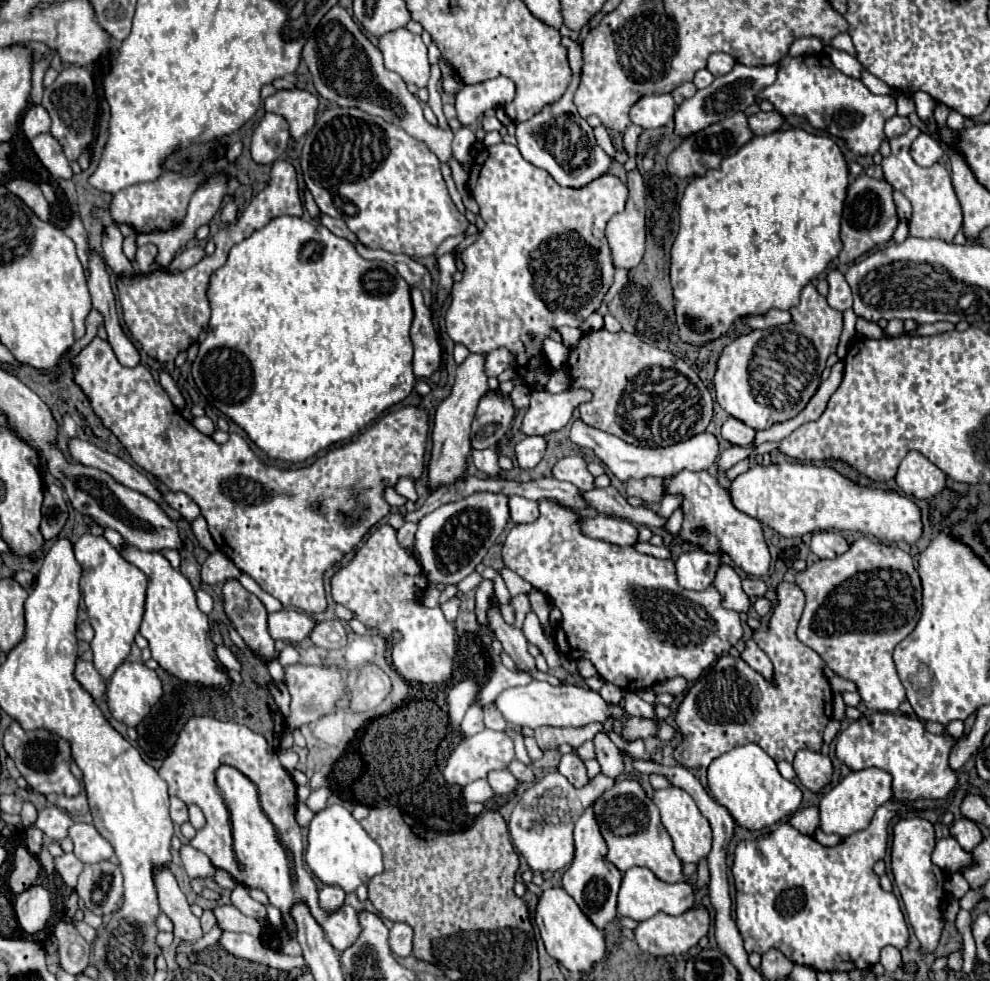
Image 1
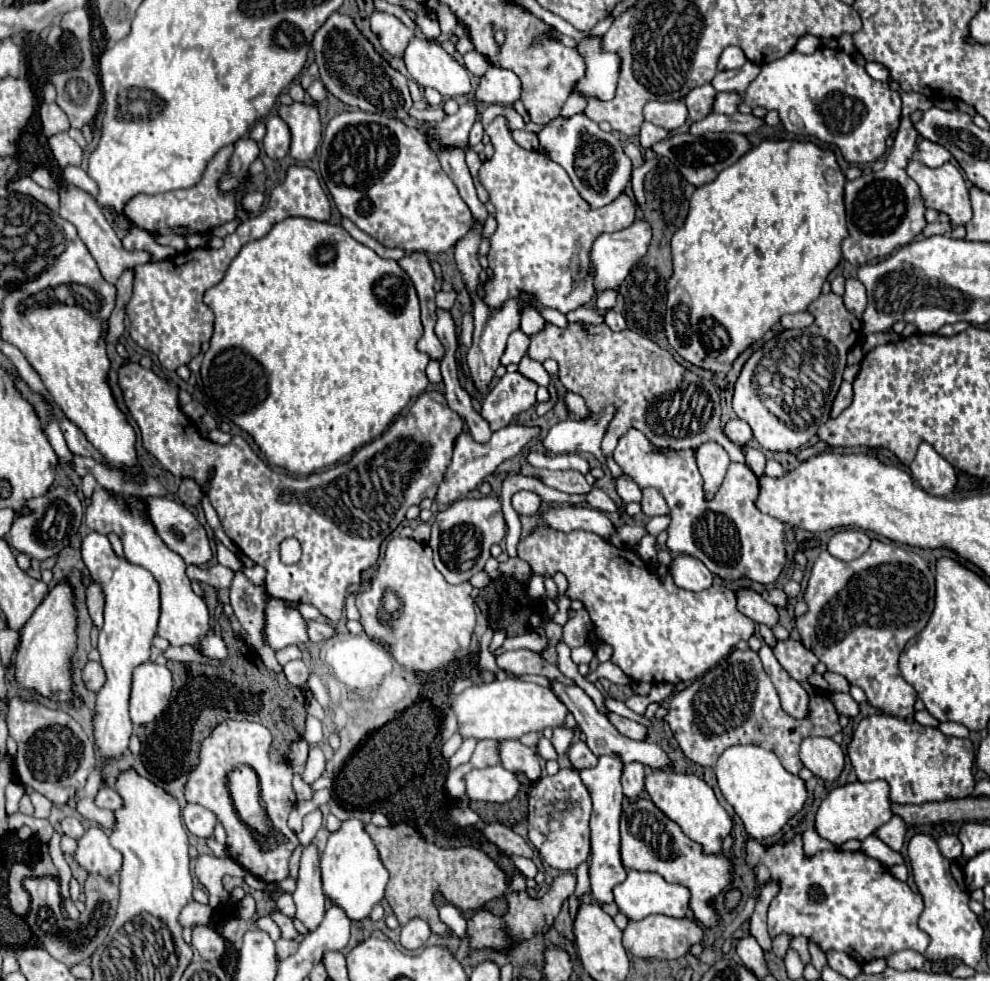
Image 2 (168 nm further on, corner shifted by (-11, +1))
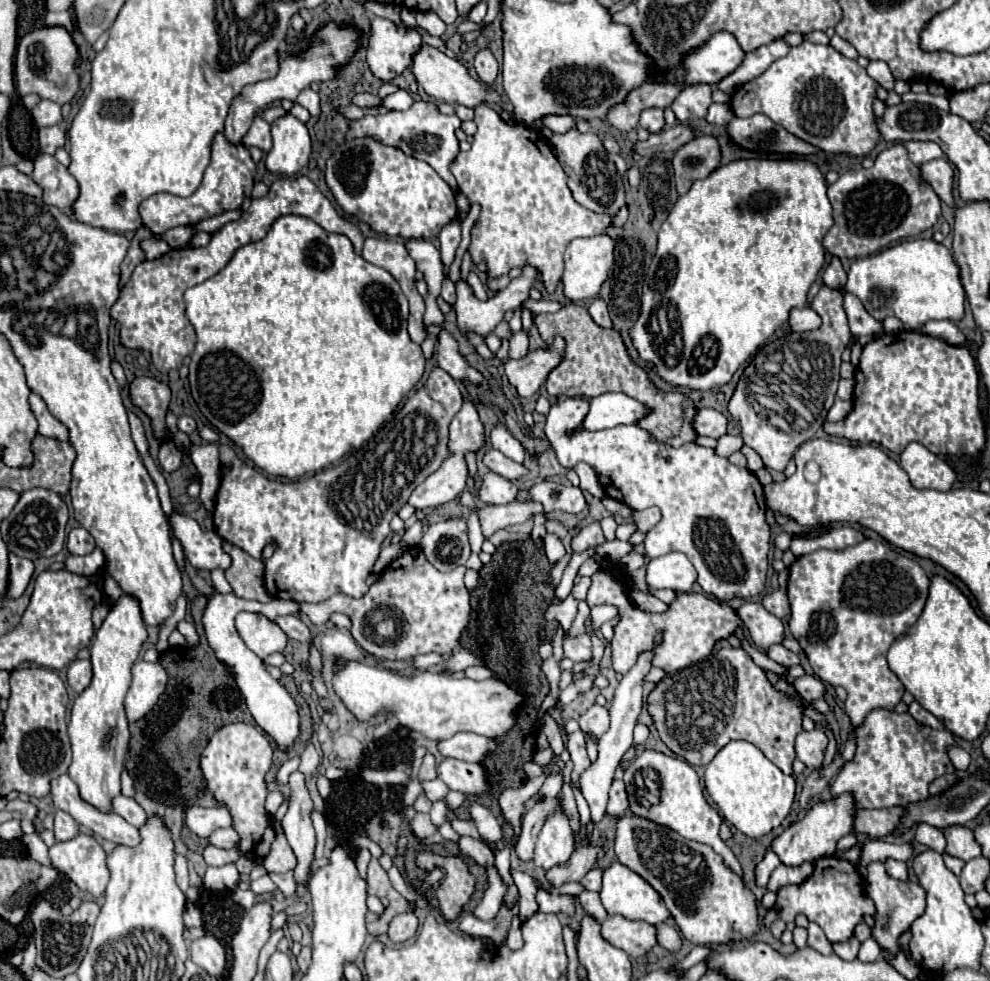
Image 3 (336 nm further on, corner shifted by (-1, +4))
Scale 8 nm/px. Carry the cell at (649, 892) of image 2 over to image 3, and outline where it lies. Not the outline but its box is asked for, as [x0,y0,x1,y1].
[600,862,670,926]

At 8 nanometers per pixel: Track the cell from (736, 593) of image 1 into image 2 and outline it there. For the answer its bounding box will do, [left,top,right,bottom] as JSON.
[736,587,778,627]

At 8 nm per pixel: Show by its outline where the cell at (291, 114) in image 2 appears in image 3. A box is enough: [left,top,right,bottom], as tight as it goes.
[266,114,310,176]

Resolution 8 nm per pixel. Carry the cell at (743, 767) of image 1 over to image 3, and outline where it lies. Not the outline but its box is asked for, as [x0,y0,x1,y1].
[704,744,794,838]

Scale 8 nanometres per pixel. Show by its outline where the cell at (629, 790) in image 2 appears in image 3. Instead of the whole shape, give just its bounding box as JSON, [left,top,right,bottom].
[606,780,628,818]

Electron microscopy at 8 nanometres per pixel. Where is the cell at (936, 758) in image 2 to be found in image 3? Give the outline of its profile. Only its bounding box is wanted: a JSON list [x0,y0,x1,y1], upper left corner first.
[830,710,956,810]

